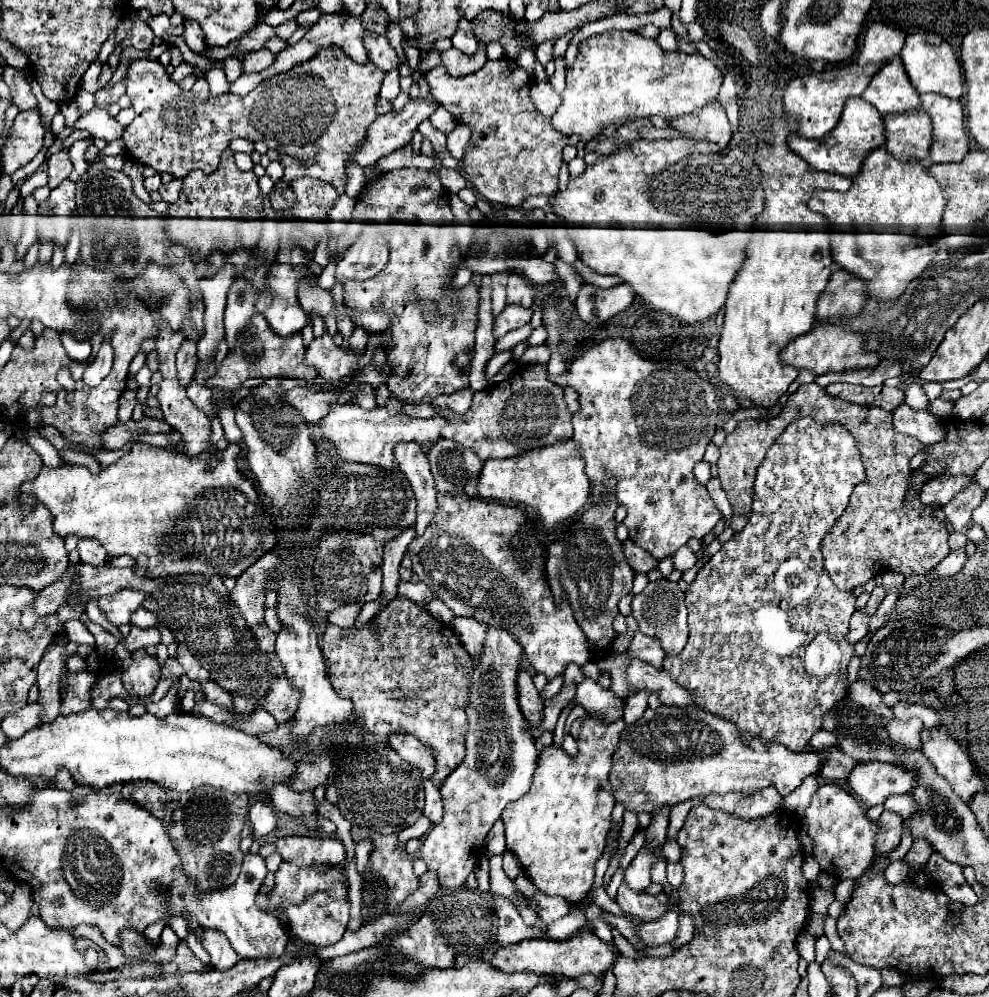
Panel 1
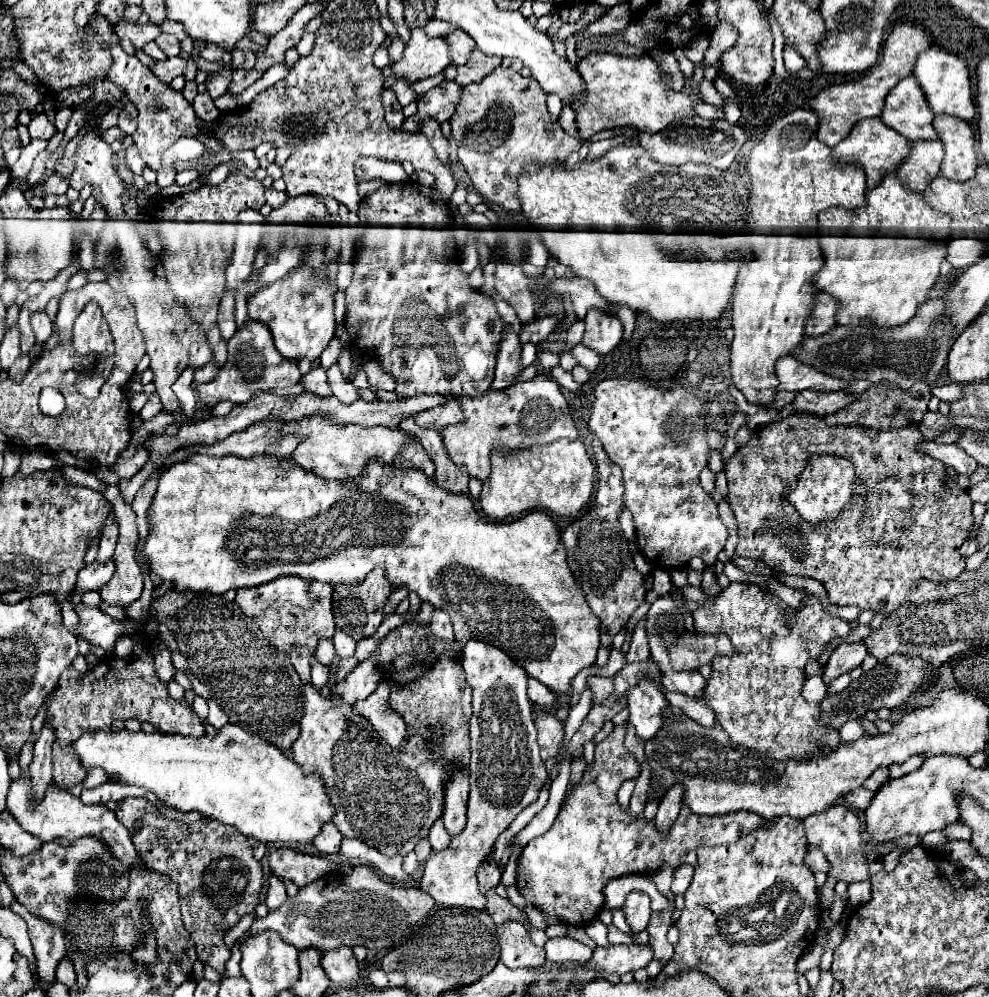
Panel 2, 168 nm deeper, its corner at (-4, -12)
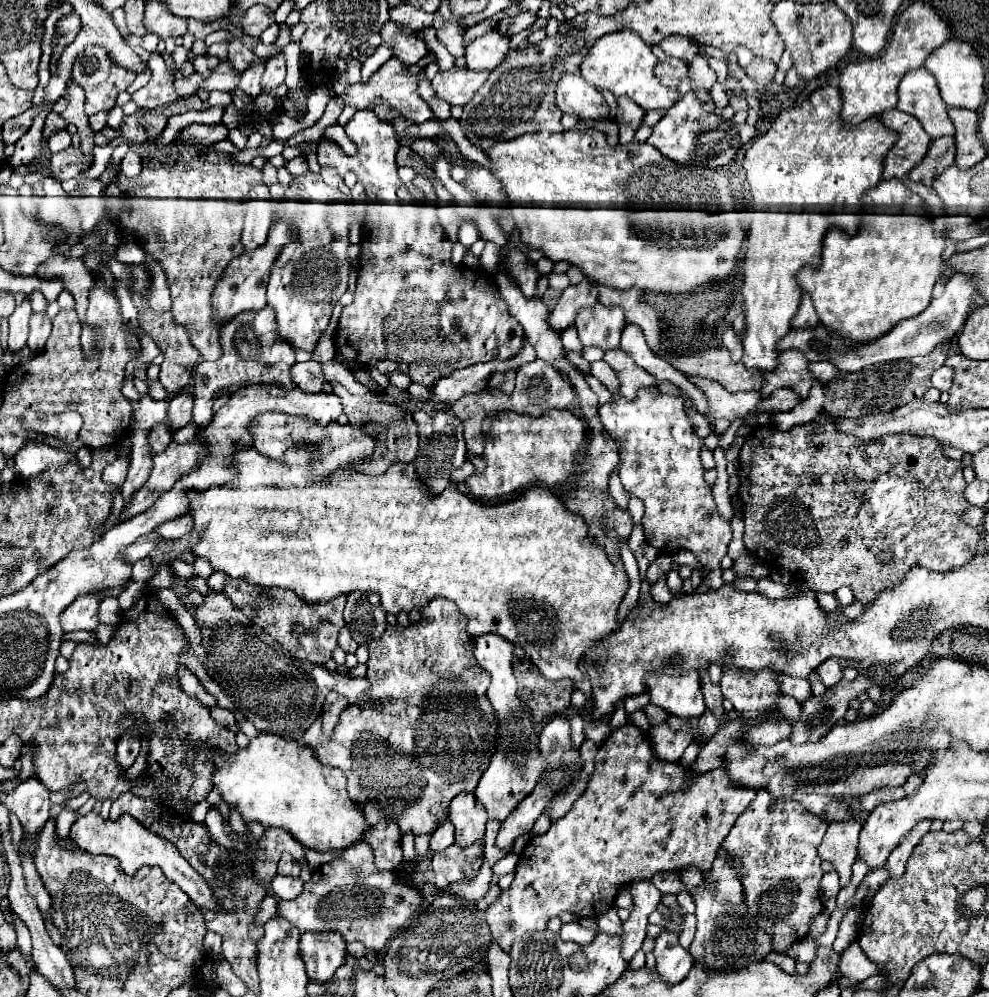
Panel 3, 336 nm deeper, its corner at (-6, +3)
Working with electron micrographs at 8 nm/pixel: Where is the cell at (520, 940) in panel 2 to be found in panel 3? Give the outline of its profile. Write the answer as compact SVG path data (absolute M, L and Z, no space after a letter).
M626 723L608 735L598 749L596 769L582 797L562 819L550 825L548 833L532 837L522 851L510 889L502 891L500 897L486 909L486 923L492 937L502 945L502 949L506 949L506 953L510 953L510 945L516 937L534 929L546 929L546 923L560 913L596 919L614 905L614 899L624 885L652 879L654 873L662 871L676 873L692 865L700 871L710 871L722 837L730 833L740 813L754 797L754 789L734 785L722 767L692 775L690 769L684 769L678 763L660 761L646 741L646 735L636 725Z

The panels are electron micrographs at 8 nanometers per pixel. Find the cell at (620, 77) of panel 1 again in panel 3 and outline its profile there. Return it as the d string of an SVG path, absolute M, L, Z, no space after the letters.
M616 31L604 35L594 43L594 47L588 51L582 63L582 75L590 85L608 89L614 97L628 95L646 111L670 109L680 97L674 89L662 87L658 83L658 79L654 77L654 65L656 65L656 57L652 55L652 49L636 33Z

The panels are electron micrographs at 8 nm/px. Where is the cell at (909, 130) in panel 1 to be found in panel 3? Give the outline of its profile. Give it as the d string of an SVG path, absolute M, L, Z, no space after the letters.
M940 137L934 139L926 157L922 159L920 165L916 165L910 171L910 179L916 183L924 183L926 187L932 187L934 179L948 169L950 165L954 165L954 157L956 157L956 141L954 137Z

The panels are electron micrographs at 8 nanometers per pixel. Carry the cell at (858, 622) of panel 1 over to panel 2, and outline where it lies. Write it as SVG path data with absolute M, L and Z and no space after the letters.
M858 642L858 644L840 644L836 650L832 650L830 654L830 660L826 664L826 670L824 670L824 682L828 684L830 680L838 678L840 674L844 672L850 672L852 668L860 666L862 660L868 656L868 648L866 644Z

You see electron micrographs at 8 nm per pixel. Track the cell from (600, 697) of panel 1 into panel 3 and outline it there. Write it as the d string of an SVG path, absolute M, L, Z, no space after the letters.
M650 673L646 681L650 703L666 709L670 715L690 719L700 717L706 711L700 677L696 673L688 673L682 677Z

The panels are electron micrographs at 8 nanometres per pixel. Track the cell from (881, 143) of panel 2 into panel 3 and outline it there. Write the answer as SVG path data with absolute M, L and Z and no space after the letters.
M890 109L882 113L880 119L884 125L898 133L898 141L884 159L884 179L892 179L892 175L898 175L896 179L902 179L924 159L932 137L926 135L924 127L916 121L916 117L904 111Z

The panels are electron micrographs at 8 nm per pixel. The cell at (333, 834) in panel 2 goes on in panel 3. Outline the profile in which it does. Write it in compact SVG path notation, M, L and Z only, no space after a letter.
M394 821L378 823L366 835L366 841L372 845L374 851L374 865L378 869L394 869L404 861L400 837L400 827Z

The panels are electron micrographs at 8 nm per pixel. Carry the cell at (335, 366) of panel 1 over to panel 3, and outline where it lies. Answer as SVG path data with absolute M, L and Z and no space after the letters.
M306 361L306 363L296 363L290 369L290 377L298 389L304 393L318 393L324 385L324 375L322 367L316 361Z

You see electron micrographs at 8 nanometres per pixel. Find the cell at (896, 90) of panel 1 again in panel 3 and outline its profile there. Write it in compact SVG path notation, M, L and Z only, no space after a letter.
M926 67L910 71L900 81L898 95L898 109L914 115L932 139L954 135L954 125L948 117L948 107L940 97L934 75Z

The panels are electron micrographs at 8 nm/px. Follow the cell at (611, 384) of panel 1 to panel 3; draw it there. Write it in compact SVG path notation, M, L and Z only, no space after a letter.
M642 387L634 401L620 397L616 403L602 405L598 413L610 437L620 445L620 479L624 489L642 499L646 507L642 517L646 541L660 553L686 549L698 557L704 569L718 569L732 539L732 529L726 521L714 521L718 509L712 487L704 481L700 437L692 429L682 399L664 393L656 397Z

